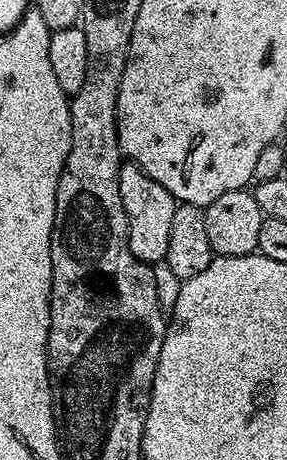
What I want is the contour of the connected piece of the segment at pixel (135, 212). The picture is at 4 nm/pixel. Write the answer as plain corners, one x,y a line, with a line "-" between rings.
130,161
120,166
119,188
121,205
127,214
127,240
133,257
148,265
164,262
169,253
169,233
177,200
169,193
169,189
165,189
165,185
157,185
157,181
149,177
149,173

